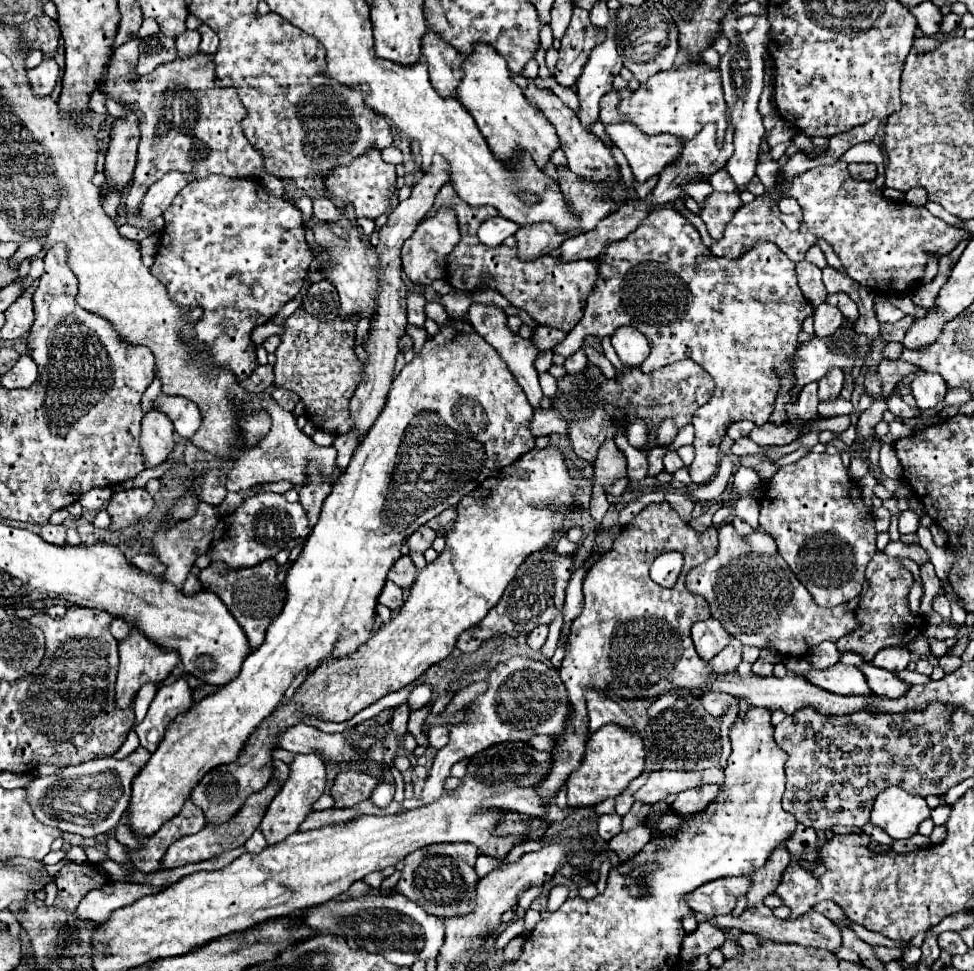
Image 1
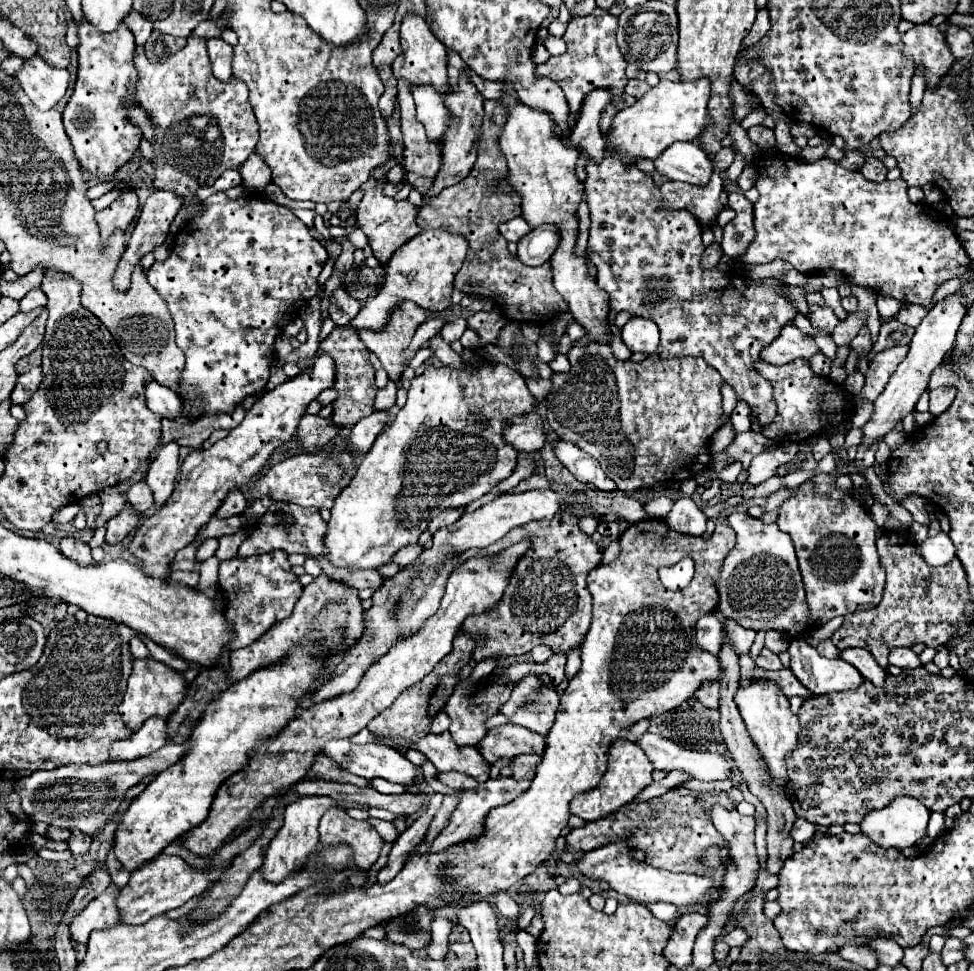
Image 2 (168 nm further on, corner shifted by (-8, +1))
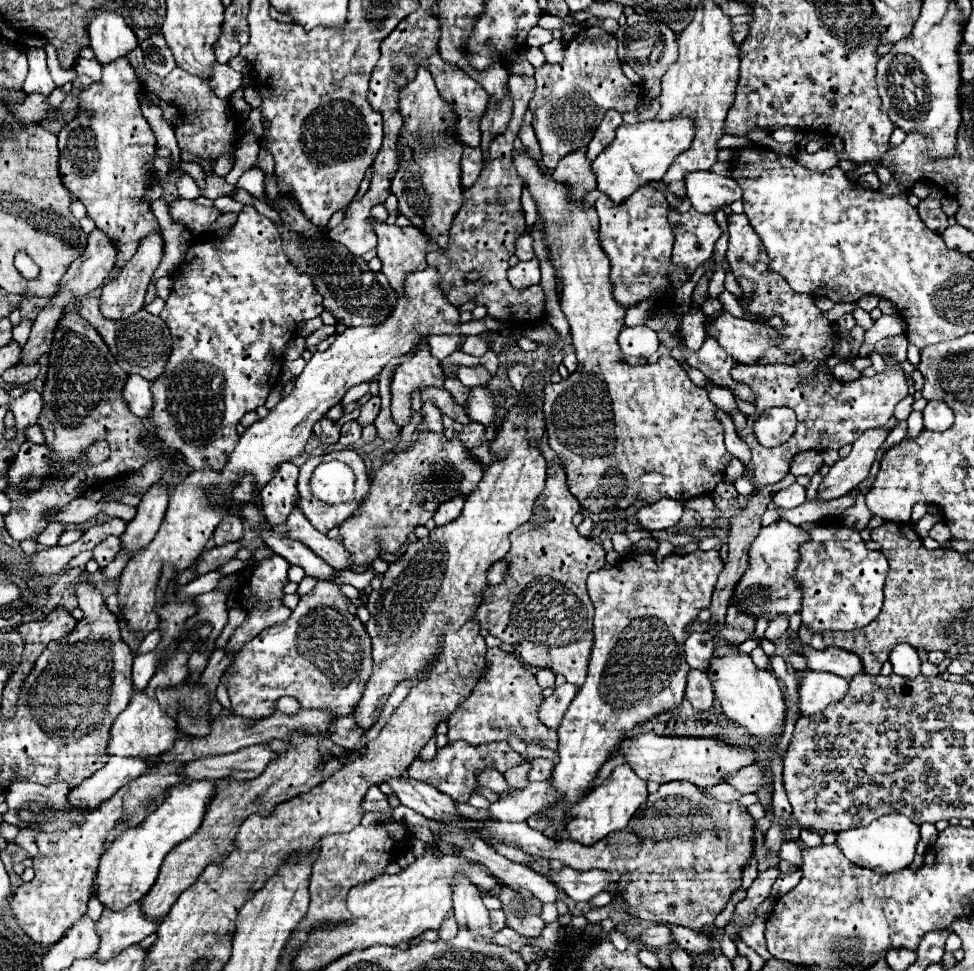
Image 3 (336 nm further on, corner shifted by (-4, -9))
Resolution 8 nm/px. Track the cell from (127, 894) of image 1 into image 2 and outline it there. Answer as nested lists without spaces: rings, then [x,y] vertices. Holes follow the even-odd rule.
[[[109,886],[101,896],[91,900],[81,914],[77,914],[69,926],[69,936],[77,944],[87,944],[93,930],[107,930],[119,922],[119,910],[115,900],[119,896],[117,886]]]

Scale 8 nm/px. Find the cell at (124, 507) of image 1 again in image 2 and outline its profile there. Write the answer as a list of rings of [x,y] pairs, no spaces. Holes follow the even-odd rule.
[[[131,506],[131,510],[123,510],[119,516],[111,518],[107,522],[107,534],[105,534],[105,542],[107,544],[119,544],[127,534],[131,534],[137,524],[139,524],[139,518],[141,518],[141,512],[137,508]]]

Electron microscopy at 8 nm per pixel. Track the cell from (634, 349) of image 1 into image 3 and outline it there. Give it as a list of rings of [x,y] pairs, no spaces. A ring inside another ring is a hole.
[[[635,326],[635,328],[623,328],[619,334],[619,346],[625,356],[651,356],[659,348],[657,332],[647,326]]]

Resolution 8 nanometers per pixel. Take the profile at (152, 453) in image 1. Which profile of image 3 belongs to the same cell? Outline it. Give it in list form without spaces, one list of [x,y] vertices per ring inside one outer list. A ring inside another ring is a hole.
[[[159,480],[155,482],[141,498],[137,506],[137,516],[127,522],[127,530],[121,536],[123,548],[129,550],[129,554],[135,554],[139,548],[147,546],[149,540],[153,540],[155,532],[159,530],[165,510],[167,510],[167,482]]]

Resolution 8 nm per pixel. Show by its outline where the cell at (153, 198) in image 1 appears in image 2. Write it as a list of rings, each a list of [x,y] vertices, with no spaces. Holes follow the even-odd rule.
[[[157,190],[155,194],[151,194],[151,196],[147,198],[145,206],[141,208],[141,216],[139,216],[139,220],[137,220],[137,226],[135,226],[131,238],[129,238],[129,244],[127,244],[127,248],[125,248],[125,252],[123,252],[121,260],[119,260],[119,264],[117,264],[117,270],[115,270],[115,274],[113,274],[113,286],[115,286],[115,290],[127,292],[127,286],[131,284],[131,272],[135,270],[135,266],[139,264],[139,260],[141,260],[145,254],[153,252],[157,246],[161,246],[161,244],[165,242],[165,238],[167,238],[167,234],[169,234],[169,226],[171,226],[175,214],[177,214],[179,208],[181,208],[181,202],[179,202],[179,200],[181,200],[181,198],[179,198],[175,192],[167,192],[167,190]]]

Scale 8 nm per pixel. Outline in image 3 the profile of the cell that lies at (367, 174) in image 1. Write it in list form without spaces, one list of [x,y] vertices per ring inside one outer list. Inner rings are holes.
[[[369,218],[377,234],[377,258],[381,260],[381,272],[387,276],[395,292],[403,292],[403,276],[407,272],[425,268],[427,236],[415,226],[389,226],[387,222],[377,222]]]

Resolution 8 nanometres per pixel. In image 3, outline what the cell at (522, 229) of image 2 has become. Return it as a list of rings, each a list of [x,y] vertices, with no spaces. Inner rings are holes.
[[[521,234],[519,238],[517,238],[517,242],[515,242],[515,256],[519,258],[519,260],[531,260],[531,256],[535,256],[533,254],[533,238],[531,238],[531,234]]]

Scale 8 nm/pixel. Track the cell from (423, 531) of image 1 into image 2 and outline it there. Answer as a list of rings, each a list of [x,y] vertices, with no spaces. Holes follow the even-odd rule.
[[[465,506],[443,510],[439,516],[435,516],[435,518],[431,520],[431,524],[429,524],[429,532],[431,532],[431,534],[435,534],[441,526],[447,526],[447,524],[455,522],[457,518],[461,518],[461,516],[463,516],[463,512],[465,512]]]

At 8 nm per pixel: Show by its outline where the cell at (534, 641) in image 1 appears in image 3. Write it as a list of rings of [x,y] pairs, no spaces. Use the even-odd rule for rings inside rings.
[[[539,668],[535,676],[537,676],[537,682],[539,682],[541,688],[551,688],[551,686],[555,686],[555,674],[553,674],[549,668]]]

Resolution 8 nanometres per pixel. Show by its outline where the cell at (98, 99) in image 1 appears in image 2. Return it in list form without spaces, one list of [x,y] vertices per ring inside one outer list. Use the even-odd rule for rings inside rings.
[[[132,106],[129,109],[129,120],[142,129],[144,137],[152,144],[154,138],[154,130],[151,129],[151,123],[147,118],[146,112],[139,106]]]

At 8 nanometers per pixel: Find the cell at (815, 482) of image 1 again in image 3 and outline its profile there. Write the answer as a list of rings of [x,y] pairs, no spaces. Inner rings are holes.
[[[841,522],[817,524],[807,530],[809,540],[799,546],[797,582],[803,594],[801,620],[813,634],[825,630],[859,630],[877,618],[883,606],[887,560],[881,552],[867,550],[855,528]]]

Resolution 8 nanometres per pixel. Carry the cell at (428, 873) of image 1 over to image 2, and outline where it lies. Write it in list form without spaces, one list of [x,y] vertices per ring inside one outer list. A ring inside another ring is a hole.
[[[425,761],[422,767],[422,773],[425,782],[435,791],[443,794],[451,794],[451,796],[461,796],[461,802],[457,804],[455,812],[453,812],[453,818],[451,818],[451,824],[439,834],[439,838],[433,842],[433,846],[429,848],[431,852],[441,852],[449,846],[455,846],[455,844],[461,844],[465,840],[473,840],[477,838],[481,832],[483,832],[483,820],[487,816],[489,810],[493,810],[495,806],[503,806],[511,800],[515,800],[518,796],[523,794],[529,786],[530,782],[523,780],[523,782],[517,782],[513,778],[507,778],[507,776],[499,776],[499,778],[493,778],[493,780],[487,780],[483,784],[479,784],[475,790],[456,790],[451,789],[443,785],[437,778],[432,777],[437,773],[437,769],[431,762]]]

